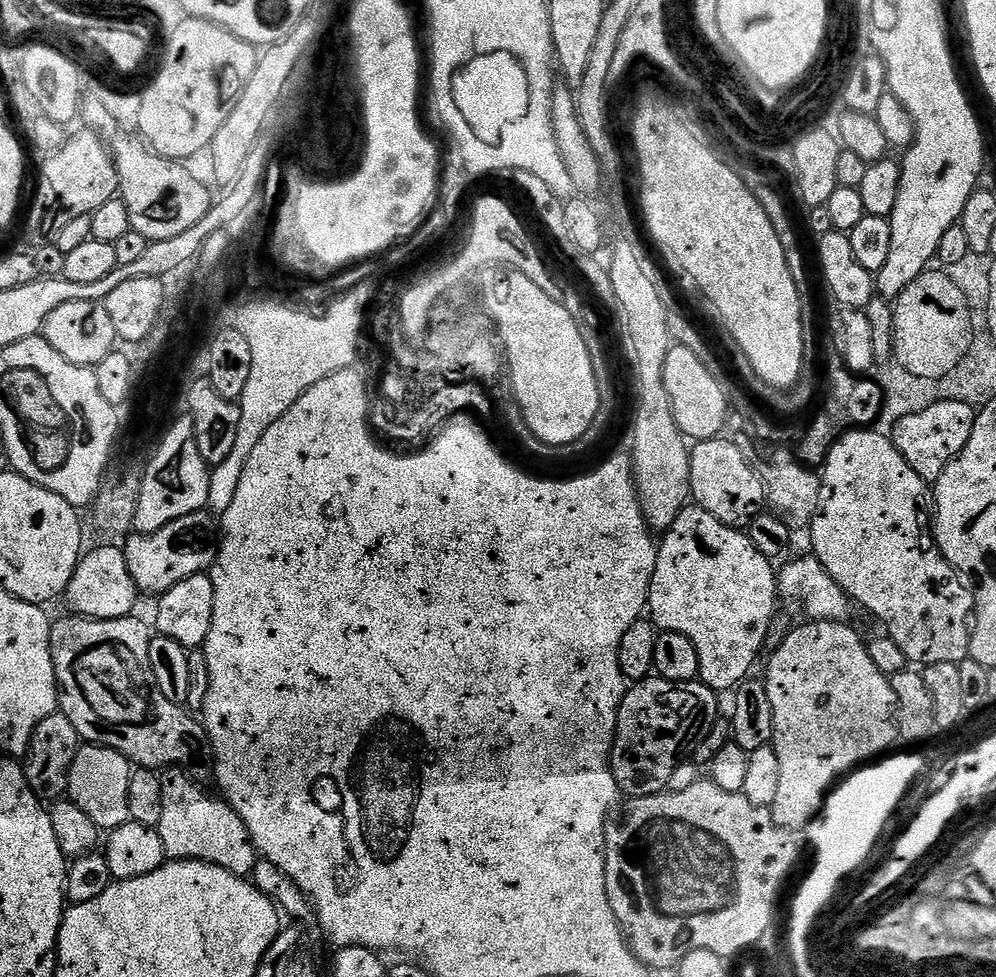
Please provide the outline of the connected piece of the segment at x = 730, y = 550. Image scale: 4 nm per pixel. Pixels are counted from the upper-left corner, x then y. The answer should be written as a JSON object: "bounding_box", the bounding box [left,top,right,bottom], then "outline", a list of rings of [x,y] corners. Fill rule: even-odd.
{"bounding_box":[647,506,778,694],"outline":[[[695,506],[683,508],[678,514],[678,518],[674,518],[674,522],[668,527],[667,532],[663,533],[662,539],[659,541],[654,578],[650,582],[648,591],[647,615],[660,632],[686,634],[686,638],[690,638],[690,642],[694,642],[694,650],[698,650],[698,666],[700,667],[698,679],[700,683],[705,684],[707,688],[717,694],[728,691],[731,693],[753,675],[752,667],[755,666],[756,659],[759,658],[760,651],[763,650],[764,643],[768,640],[768,631],[772,628],[772,615],[776,612],[776,604],[778,605],[778,572],[775,567],[772,569],[772,564],[773,561],[769,557],[763,556],[754,546],[754,542],[750,542],[747,531],[726,526],[722,522],[718,522],[718,518],[714,518],[714,514],[706,514],[706,510]]]}

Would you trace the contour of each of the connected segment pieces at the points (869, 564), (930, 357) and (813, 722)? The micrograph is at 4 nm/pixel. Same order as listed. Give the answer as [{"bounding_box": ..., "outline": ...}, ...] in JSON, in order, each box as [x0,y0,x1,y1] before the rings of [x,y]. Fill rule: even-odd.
[{"bounding_box":[810,430,974,665],"outline":[[[876,430],[848,432],[830,450],[819,473],[818,510],[810,525],[812,548],[825,572],[838,582],[850,601],[857,600],[870,615],[884,623],[883,631],[906,654],[913,665],[934,662],[960,664],[969,657],[970,621],[974,596],[964,589],[961,573],[940,553],[930,519],[930,488],[893,446],[891,439]]]},{"bounding_box":[892,271,972,380],"outline":[[[947,271],[923,272],[894,301],[892,351],[895,363],[923,380],[948,376],[950,370],[962,362],[972,341],[971,313],[966,298],[962,298],[962,290],[958,290]]]},{"bounding_box":[764,620,898,829],"outline":[[[838,620],[801,623],[801,628],[794,629],[768,660],[764,689],[774,710],[771,746],[778,754],[778,795],[770,811],[779,828],[807,829],[821,815],[830,789],[841,777],[887,753],[887,748],[898,740],[892,681],[882,674],[882,670],[878,670],[878,666],[874,666],[865,637],[860,637],[850,625],[839,624]]]}]

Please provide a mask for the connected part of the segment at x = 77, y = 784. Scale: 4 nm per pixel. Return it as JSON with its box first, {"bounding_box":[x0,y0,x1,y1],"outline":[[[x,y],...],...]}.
{"bounding_box":[67,743,134,830],"outline":[[[85,743],[70,766],[67,795],[102,830],[129,823],[128,792],[134,768],[128,759],[100,744]]]}

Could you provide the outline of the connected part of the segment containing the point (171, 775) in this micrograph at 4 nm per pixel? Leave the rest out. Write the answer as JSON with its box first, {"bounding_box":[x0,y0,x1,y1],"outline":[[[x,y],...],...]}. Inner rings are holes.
{"bounding_box":[159,767,258,877],"outline":[[[171,767],[161,775],[162,820],[159,826],[165,857],[173,860],[201,860],[230,870],[230,874],[251,877],[258,853],[246,830],[246,822],[228,805],[227,800],[211,796],[203,783],[192,779],[180,768]]]}

